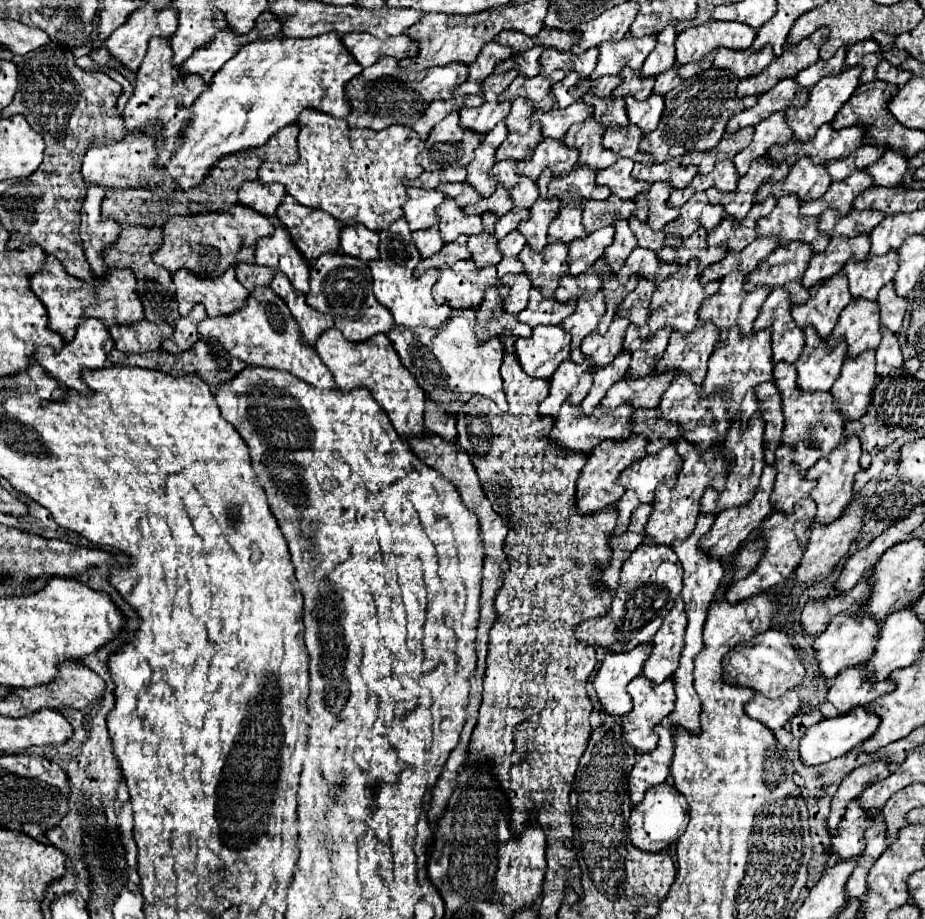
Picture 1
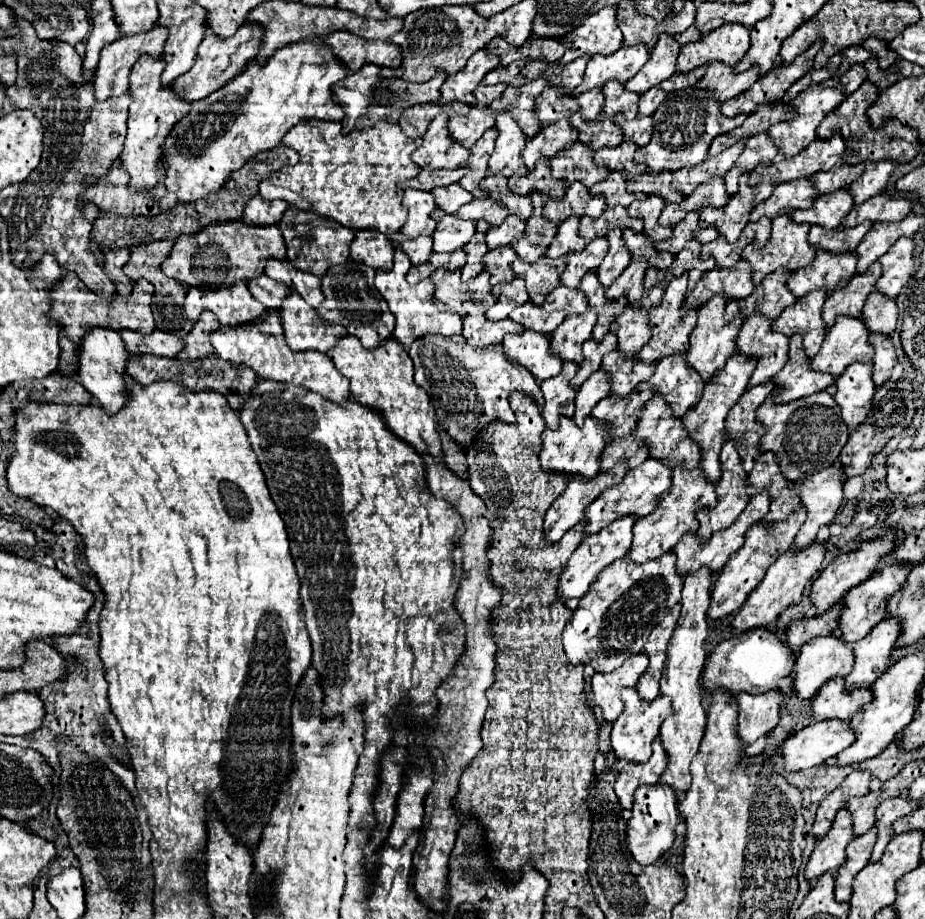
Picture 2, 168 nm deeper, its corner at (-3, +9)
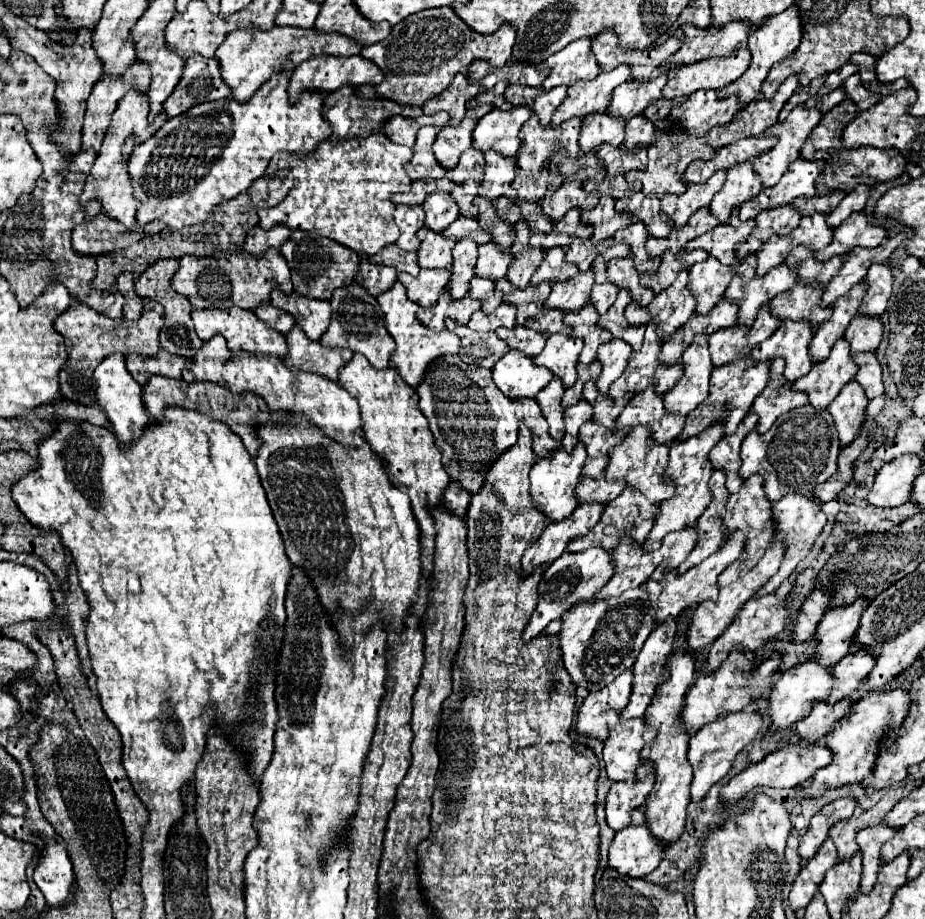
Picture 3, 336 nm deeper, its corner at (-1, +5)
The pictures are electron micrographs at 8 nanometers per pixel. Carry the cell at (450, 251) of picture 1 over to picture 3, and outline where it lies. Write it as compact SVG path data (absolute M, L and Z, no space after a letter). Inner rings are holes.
M423 268L417 276L411 276L407 272L399 274L399 280L405 286L409 300L413 300L425 308L433 306L439 300L449 278L451 278L451 270L447 270L447 268L445 270Z

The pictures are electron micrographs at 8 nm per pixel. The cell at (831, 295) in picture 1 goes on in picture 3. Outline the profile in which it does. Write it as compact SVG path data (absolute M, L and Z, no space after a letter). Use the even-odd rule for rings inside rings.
M783 322L775 334L757 344L751 354L755 360L785 358L785 378L795 382L813 366L813 360L809 358L809 342L813 340L813 334L815 328L809 326L809 322Z

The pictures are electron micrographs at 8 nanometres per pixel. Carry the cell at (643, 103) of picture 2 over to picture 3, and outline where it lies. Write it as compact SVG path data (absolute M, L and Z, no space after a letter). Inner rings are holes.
M643 114L627 122L625 128L625 140L623 146L635 148L635 146L647 146L655 136L655 126L651 120L647 120Z

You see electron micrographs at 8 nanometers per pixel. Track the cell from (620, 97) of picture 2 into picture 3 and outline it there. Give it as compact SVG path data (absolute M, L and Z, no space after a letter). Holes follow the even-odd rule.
M607 112L589 114L589 118L583 118L583 130L579 136L581 152L591 152L603 142L621 144L625 136L625 124L627 122L621 122L621 118L609 118Z

